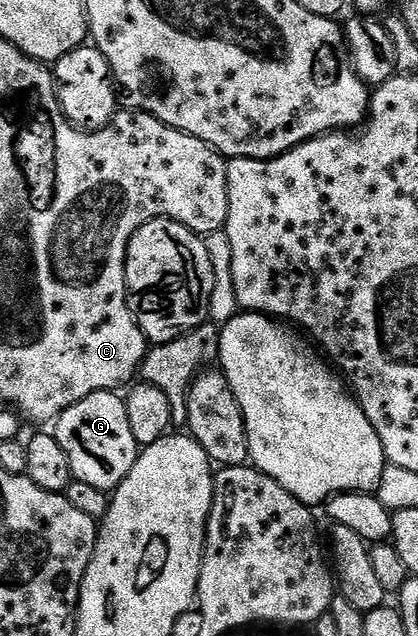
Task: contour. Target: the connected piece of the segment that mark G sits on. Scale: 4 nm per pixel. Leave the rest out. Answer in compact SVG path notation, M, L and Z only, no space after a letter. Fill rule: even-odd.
M113 391L92 393L87 395L87 399L79 399L79 403L67 407L55 422L55 436L67 455L73 480L91 487L106 491L116 489L123 479L127 479L131 467L135 467L137 462L139 446L135 435L131 435L125 397Z

